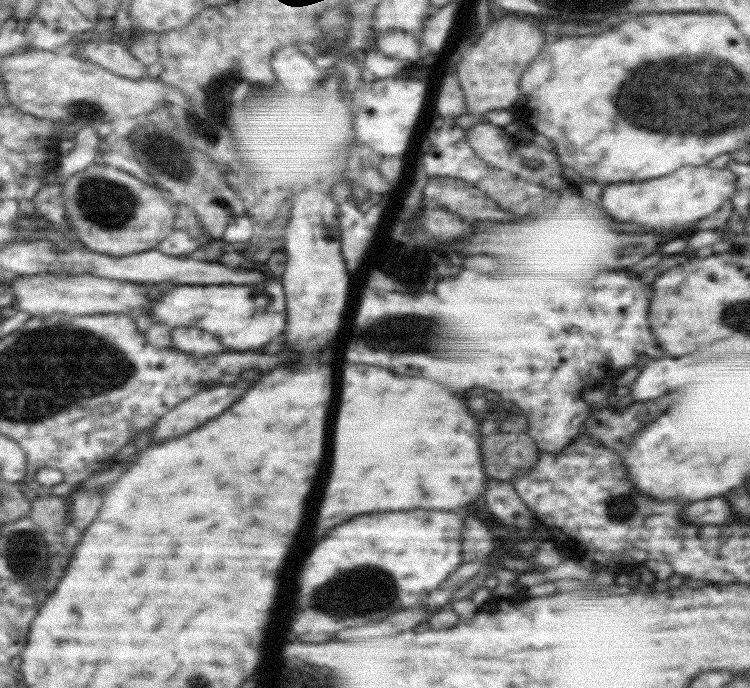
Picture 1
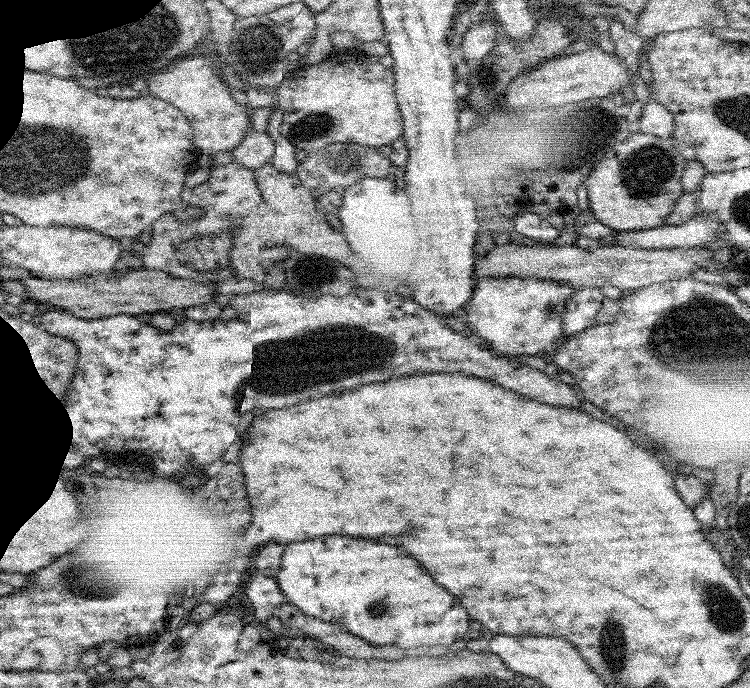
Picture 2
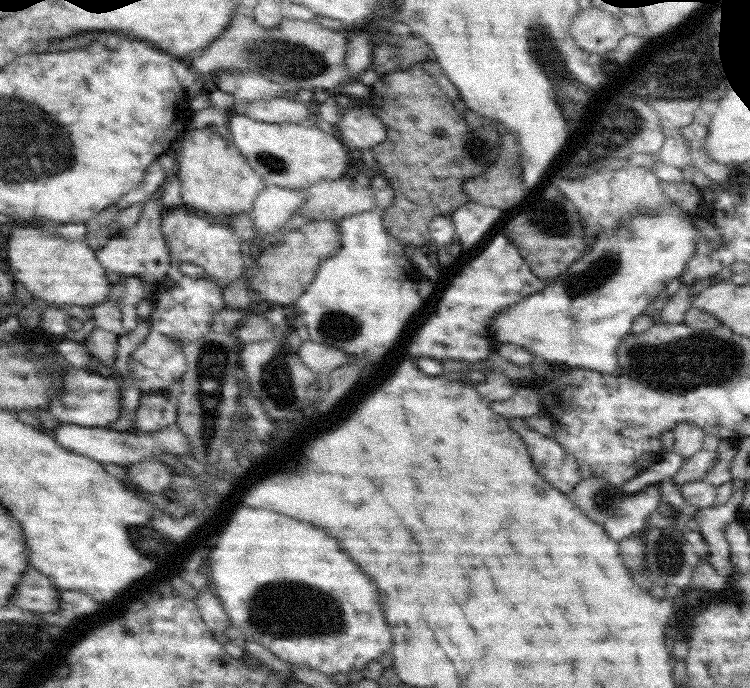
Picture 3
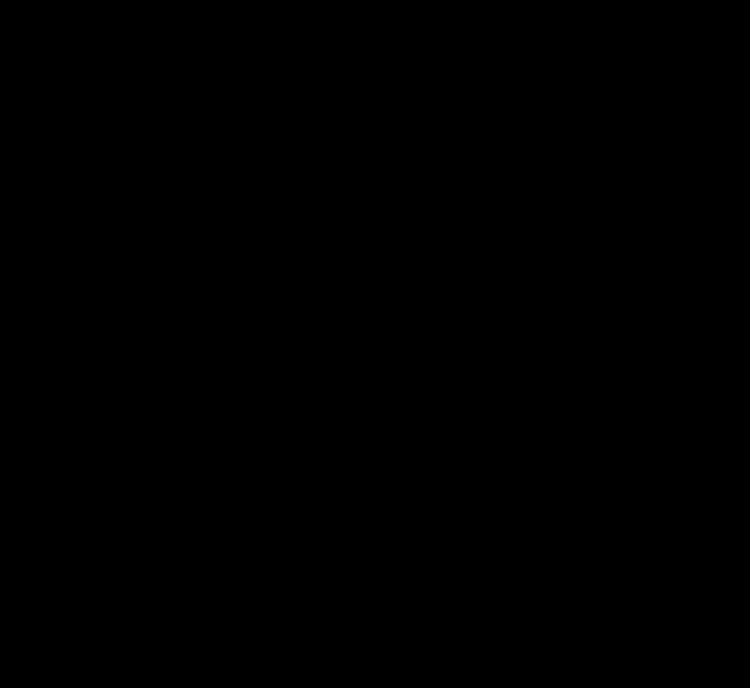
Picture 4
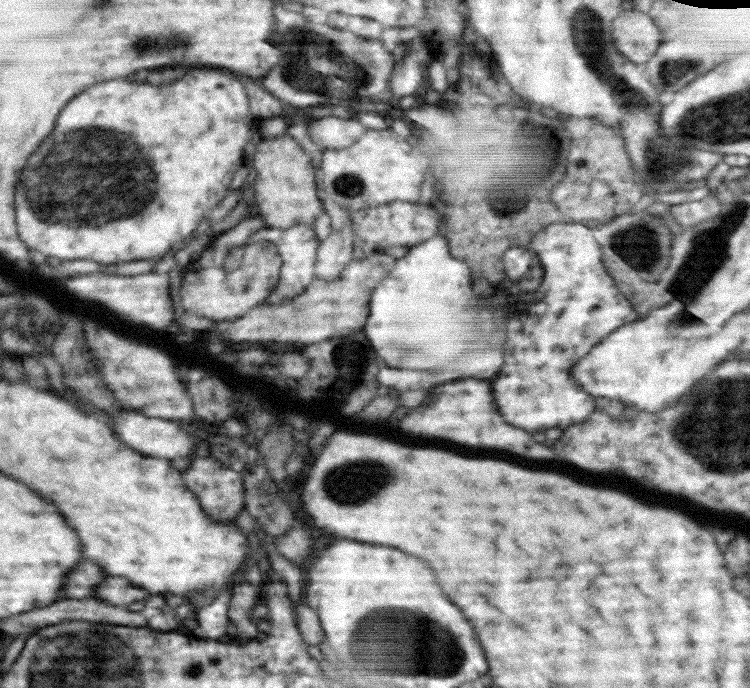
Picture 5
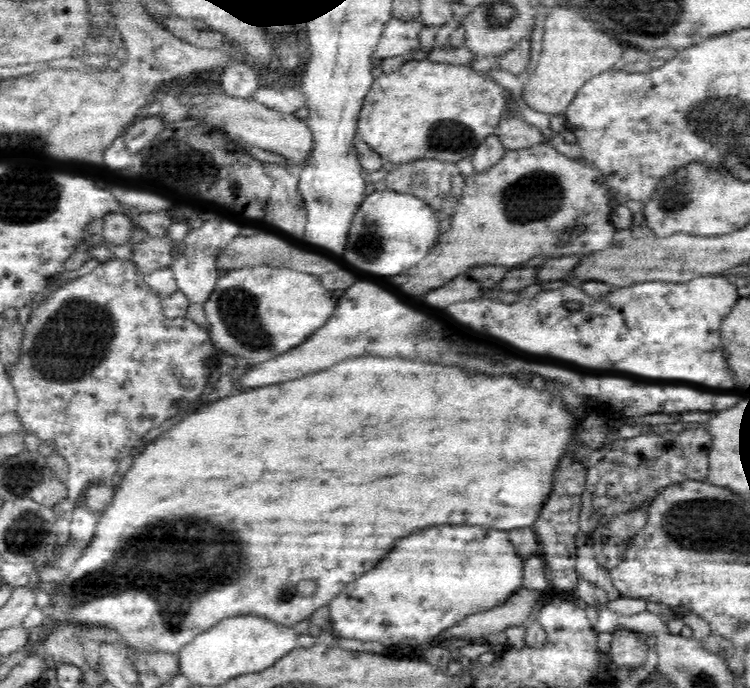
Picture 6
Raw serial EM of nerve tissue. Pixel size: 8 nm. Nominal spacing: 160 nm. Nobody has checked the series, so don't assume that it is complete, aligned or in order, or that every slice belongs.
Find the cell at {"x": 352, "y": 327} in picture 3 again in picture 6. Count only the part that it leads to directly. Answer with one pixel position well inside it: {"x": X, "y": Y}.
{"x": 390, "y": 232}

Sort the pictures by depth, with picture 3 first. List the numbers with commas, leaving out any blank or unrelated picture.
3, 5, 1, 2, 6

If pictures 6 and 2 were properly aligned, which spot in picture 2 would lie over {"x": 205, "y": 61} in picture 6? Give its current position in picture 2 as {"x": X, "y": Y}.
{"x": 553, "y": 35}

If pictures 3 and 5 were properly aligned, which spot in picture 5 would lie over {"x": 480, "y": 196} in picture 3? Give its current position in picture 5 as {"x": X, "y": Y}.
{"x": 556, "y": 219}

